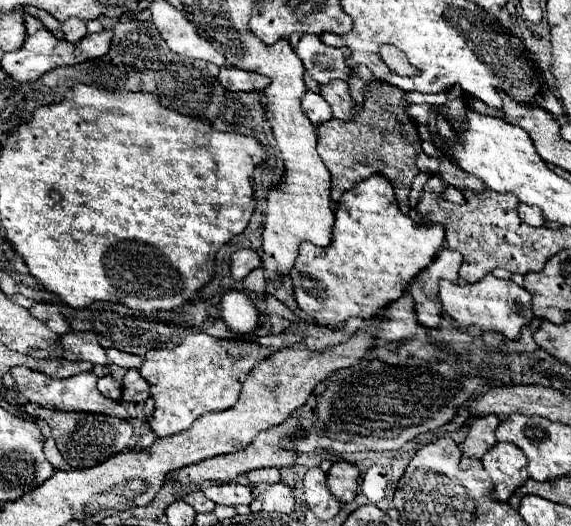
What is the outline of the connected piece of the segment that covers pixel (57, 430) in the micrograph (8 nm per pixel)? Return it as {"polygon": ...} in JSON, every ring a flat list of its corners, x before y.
{"polygon":[[25,405,25,411,29,415,37,415,39,419,47,421,51,427,53,439,63,455,63,459,73,467,73,469,85,469,85,467,95,467,109,459,111,455,123,451,133,435,133,429,127,421,121,421,117,417,109,415,93,415,93,413,61,413,61,411,51,411,43,409,39,405]]}

